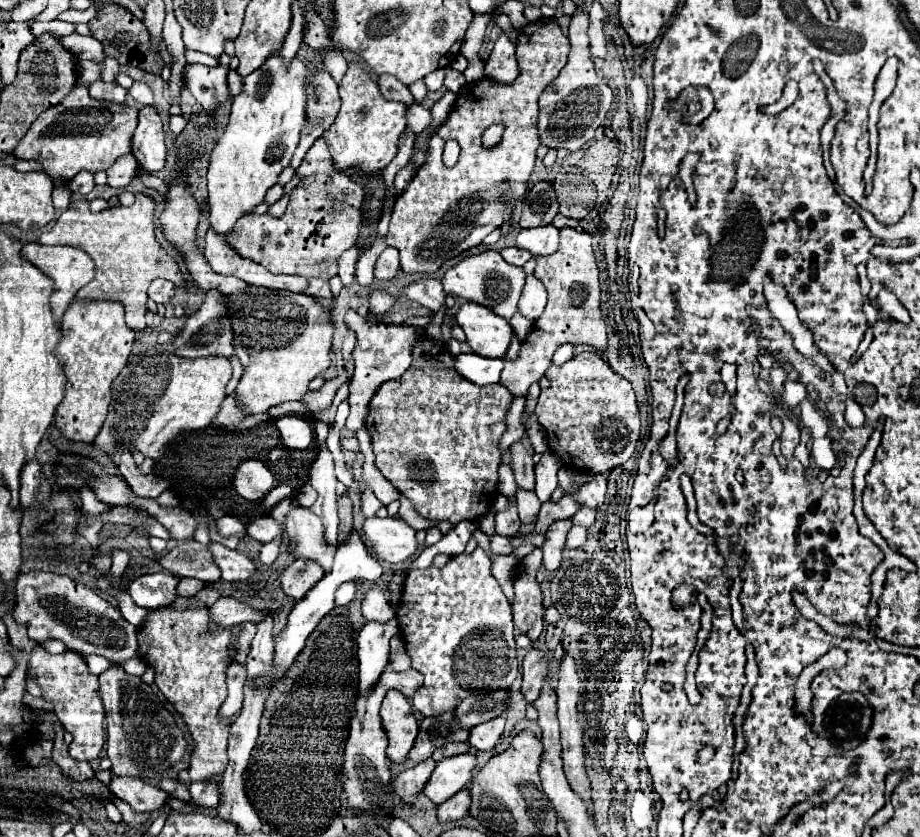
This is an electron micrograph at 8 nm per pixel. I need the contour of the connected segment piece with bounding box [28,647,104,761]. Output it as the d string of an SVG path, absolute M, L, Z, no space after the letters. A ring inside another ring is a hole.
M36 647L30 655L28 675L34 675L42 687L42 697L54 703L54 713L66 731L74 735L70 743L70 755L78 761L92 761L100 755L104 747L104 707L100 701L98 677L90 673L82 655L74 651L64 651L60 655L50 655L42 647Z

